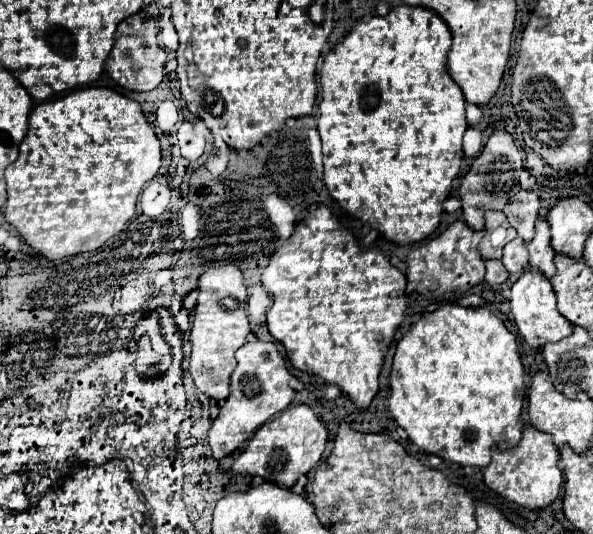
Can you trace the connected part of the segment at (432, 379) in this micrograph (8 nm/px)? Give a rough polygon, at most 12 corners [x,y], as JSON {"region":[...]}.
{"region":[[443,303],[399,339],[389,411],[419,449],[487,467],[521,439],[517,339]]}

